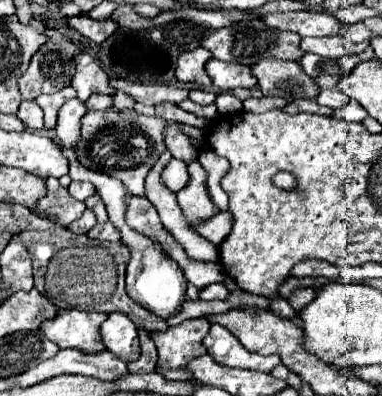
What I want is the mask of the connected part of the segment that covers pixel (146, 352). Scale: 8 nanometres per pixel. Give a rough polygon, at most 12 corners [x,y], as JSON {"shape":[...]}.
{"shape":[[139,329],[141,357],[127,367],[131,373],[153,373],[157,349],[151,335]]}

